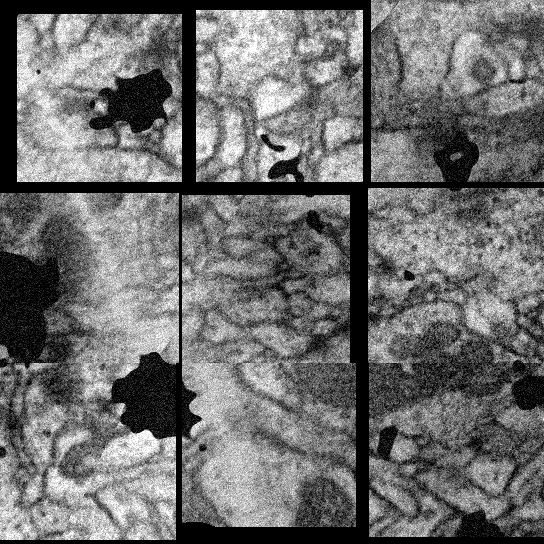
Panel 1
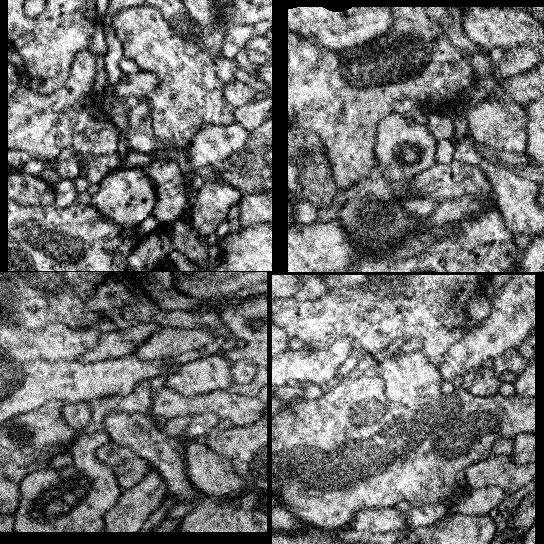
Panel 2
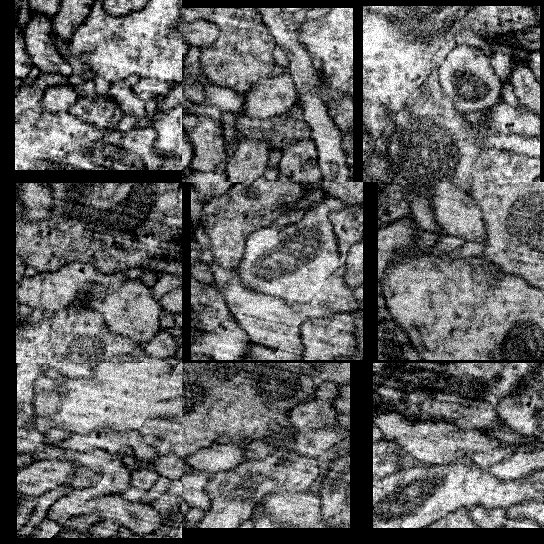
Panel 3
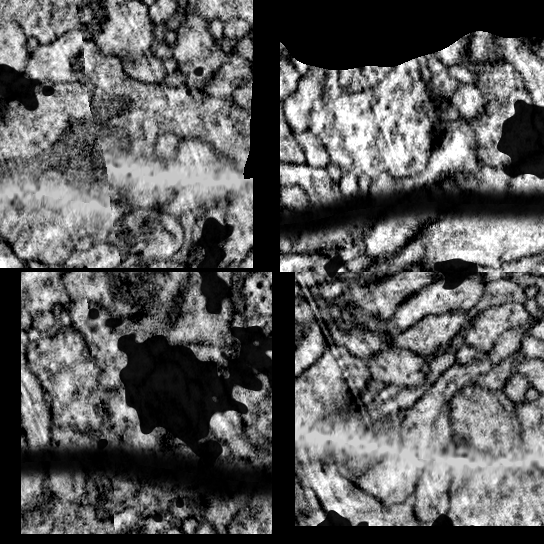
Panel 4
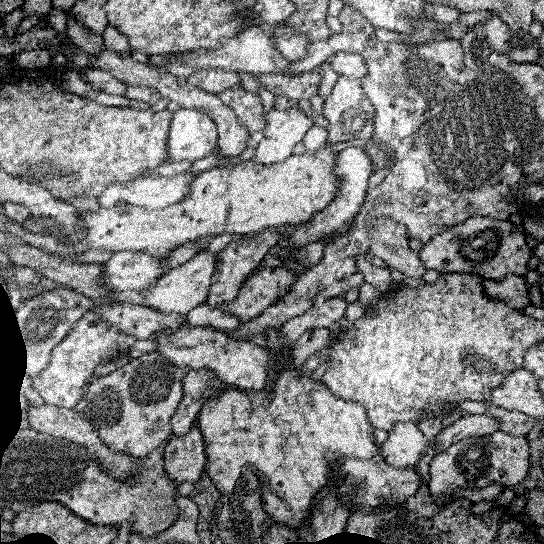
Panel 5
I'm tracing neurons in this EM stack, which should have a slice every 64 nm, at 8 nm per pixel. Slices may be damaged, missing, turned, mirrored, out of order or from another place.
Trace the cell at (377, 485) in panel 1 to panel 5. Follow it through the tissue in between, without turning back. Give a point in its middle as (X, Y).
(404, 448)

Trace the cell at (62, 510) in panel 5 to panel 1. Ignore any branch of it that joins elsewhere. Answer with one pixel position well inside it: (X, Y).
(86, 535)

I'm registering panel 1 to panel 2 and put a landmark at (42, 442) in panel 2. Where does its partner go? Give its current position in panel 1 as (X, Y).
(81, 396)

